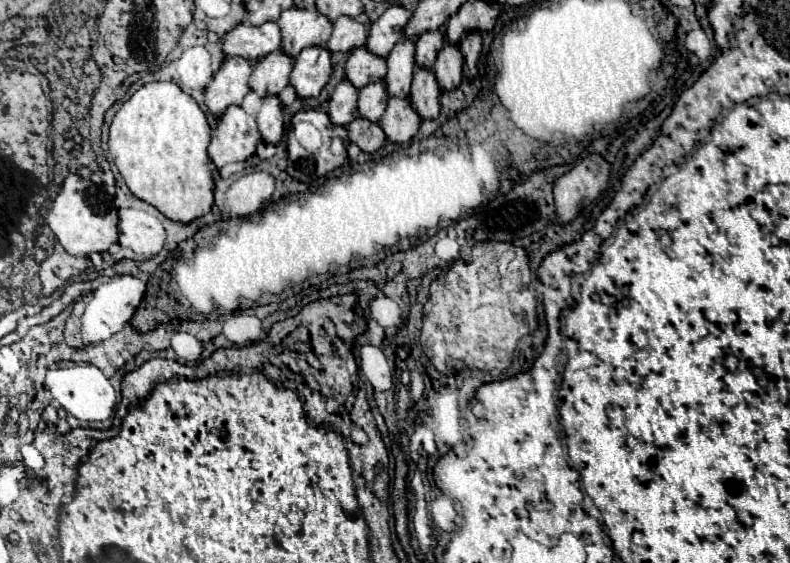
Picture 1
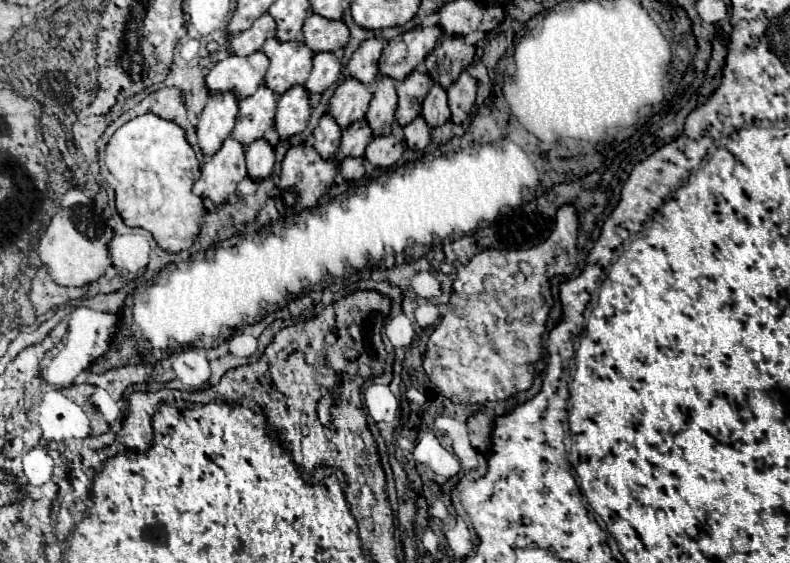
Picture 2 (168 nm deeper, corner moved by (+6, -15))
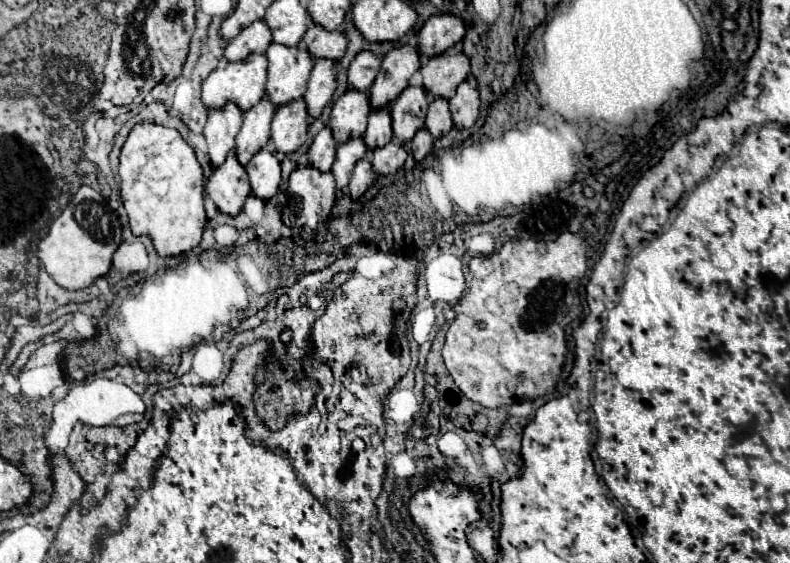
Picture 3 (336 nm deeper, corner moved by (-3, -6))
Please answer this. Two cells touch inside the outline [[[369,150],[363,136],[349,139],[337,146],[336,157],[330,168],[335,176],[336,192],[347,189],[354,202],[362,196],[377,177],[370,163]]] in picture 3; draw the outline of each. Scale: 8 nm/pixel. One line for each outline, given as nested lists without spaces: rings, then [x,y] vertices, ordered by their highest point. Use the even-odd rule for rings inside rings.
[[[363,136],[338,144],[335,162],[330,168],[335,176],[336,192],[341,193],[342,190],[347,189],[353,168],[360,159],[366,158],[369,153]]]
[[[370,158],[360,159],[352,170],[351,179],[349,180],[347,191],[354,202],[361,201],[362,196],[376,179],[377,174],[373,172]]]

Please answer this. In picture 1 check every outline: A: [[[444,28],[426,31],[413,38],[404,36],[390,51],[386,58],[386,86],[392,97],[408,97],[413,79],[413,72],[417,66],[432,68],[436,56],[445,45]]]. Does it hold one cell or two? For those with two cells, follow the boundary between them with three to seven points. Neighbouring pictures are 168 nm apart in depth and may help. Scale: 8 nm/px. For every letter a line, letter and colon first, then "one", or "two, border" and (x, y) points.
A: two, border (416, 37), (415, 63), (417, 65)

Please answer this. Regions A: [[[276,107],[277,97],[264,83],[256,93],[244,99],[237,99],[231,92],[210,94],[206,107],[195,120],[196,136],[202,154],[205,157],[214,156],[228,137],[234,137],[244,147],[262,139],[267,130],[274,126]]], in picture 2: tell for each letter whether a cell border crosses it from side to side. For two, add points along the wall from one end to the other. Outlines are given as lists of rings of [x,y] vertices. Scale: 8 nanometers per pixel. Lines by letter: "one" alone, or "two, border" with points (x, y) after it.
A: two, border (239, 99), (235, 118), (231, 136)

